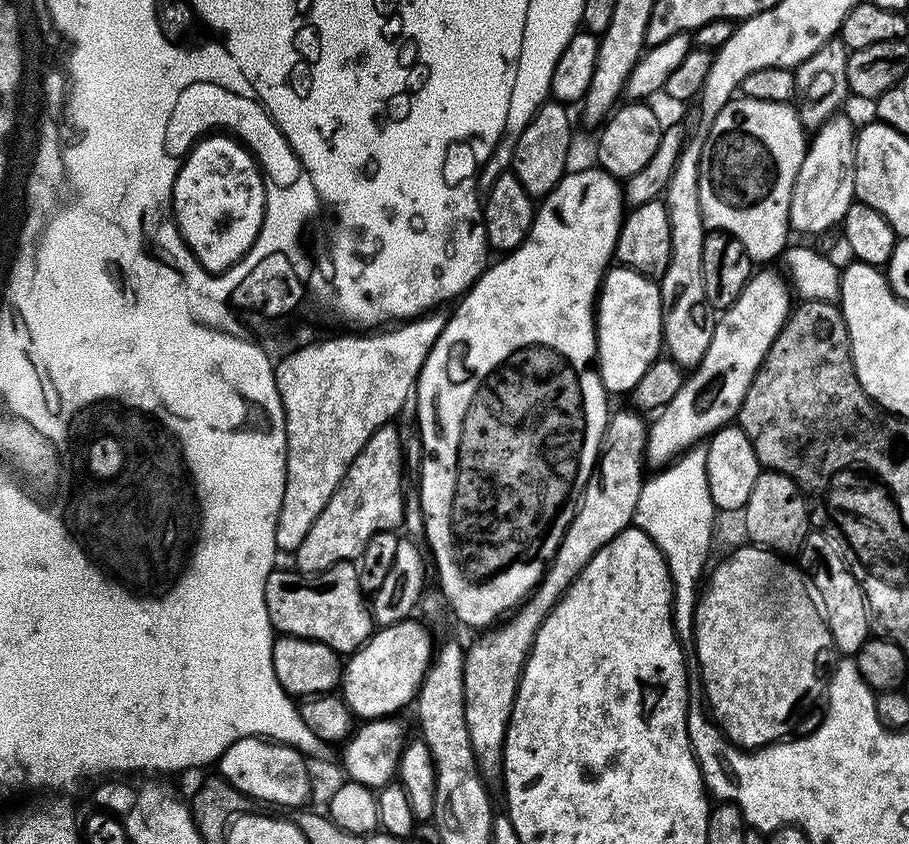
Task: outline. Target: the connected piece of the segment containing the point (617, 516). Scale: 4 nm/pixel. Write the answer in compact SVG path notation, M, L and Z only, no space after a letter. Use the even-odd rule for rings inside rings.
M613 411L609 415L604 443L596 458L596 469L586 482L574 518L554 558L548 563L540 585L507 619L477 635L480 637L472 645L467 645L464 653L466 734L470 734L470 746L474 750L480 779L485 782L499 781L503 777L504 743L510 714L514 710L514 698L518 694L520 676L542 622L546 622L554 606L564 597L564 592L575 582L576 575L586 567L590 558L594 558L594 554L598 554L606 542L613 540L633 523L640 491L646 479L645 444L649 425L640 417L643 415L639 411L631 411Z

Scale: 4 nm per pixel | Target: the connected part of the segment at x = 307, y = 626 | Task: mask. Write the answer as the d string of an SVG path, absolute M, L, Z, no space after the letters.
M345 562L311 574L295 570L272 571L266 578L264 597L273 629L286 636L317 640L341 654L349 651L348 644L352 644L353 649L360 648L372 635L374 623L369 601L366 596L364 600L364 592L360 589L356 567L355 563Z

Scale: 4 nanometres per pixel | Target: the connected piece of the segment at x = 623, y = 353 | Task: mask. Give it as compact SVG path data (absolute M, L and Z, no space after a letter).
M609 267L600 284L600 295L594 309L594 327L594 364L604 383L605 393L631 393L640 379L655 365L662 352L664 311L660 308L659 283L633 268Z

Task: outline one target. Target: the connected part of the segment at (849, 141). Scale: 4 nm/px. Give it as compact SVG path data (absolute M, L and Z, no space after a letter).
M836 114L815 129L813 138L807 145L804 161L794 182L790 202L791 231L824 232L841 223L856 200L854 186L854 162L856 161L856 132L846 117Z

